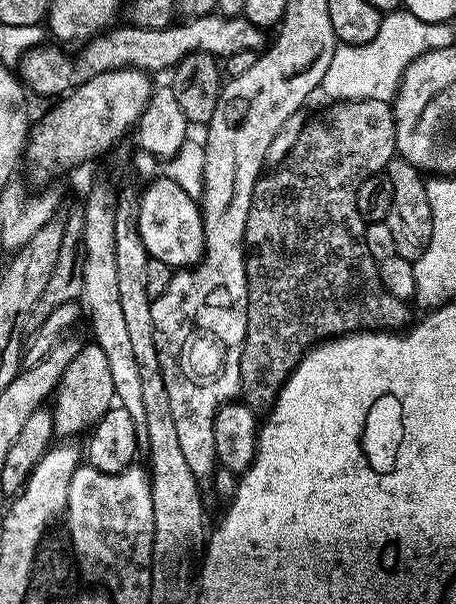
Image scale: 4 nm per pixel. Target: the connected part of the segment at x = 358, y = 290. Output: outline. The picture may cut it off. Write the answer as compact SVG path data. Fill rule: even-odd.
M343 100L329 104L322 120L312 119L299 134L299 140L292 146L284 161L272 169L273 173L262 175L253 191L251 210L247 214L247 230L245 231L245 269L247 270L247 330L245 331L245 345L241 351L241 390L240 399L250 404L254 410L265 410L277 399L277 392L285 385L285 379L292 374L301 357L310 348L338 336L347 336L351 332L391 332L396 330L399 339L408 338L408 328L397 329L401 320L407 324L411 320L410 305L406 301L395 298L381 285L381 273L378 261L367 250L365 245L366 223L357 213L357 191L367 178L380 176L385 168L397 156L397 139L395 138L395 122L393 109L383 101Z

